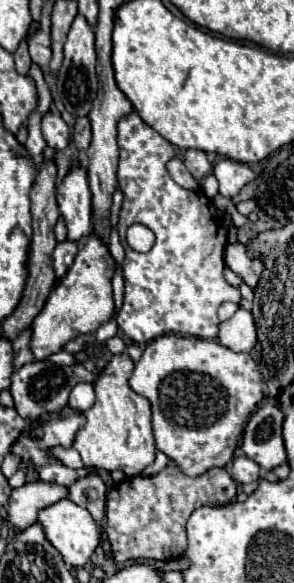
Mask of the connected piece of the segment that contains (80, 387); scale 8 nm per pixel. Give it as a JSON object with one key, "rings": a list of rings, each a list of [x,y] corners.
{"rings":[[[79,382],[75,388],[73,388],[73,392],[71,392],[71,396],[69,396],[69,404],[67,406],[71,406],[71,410],[87,410],[87,408],[91,408],[93,406],[93,402],[95,402],[95,392],[93,392],[93,384],[87,384],[87,382]]]}

